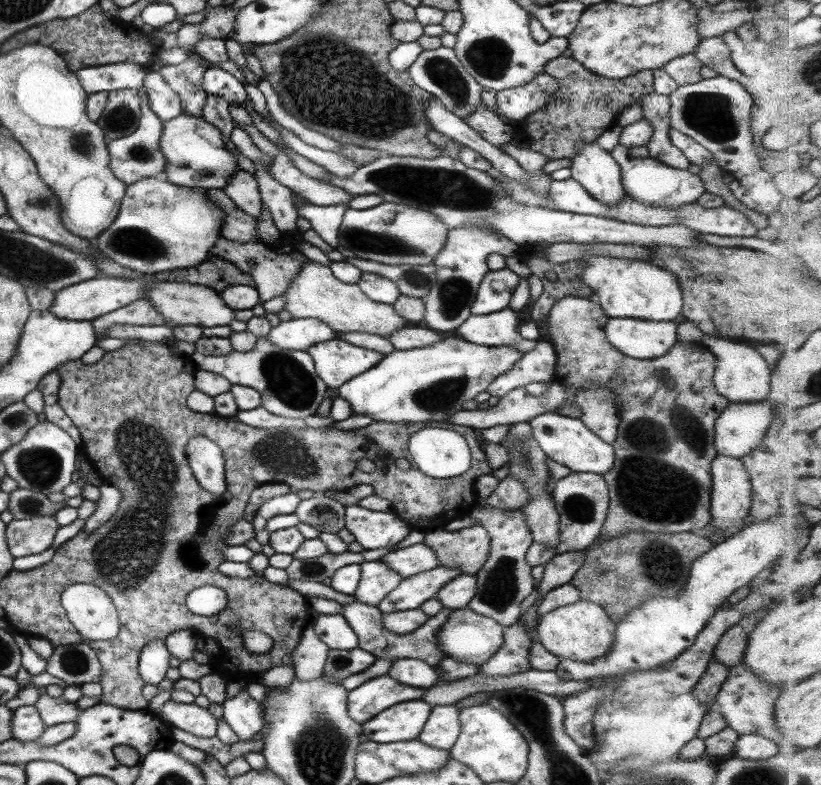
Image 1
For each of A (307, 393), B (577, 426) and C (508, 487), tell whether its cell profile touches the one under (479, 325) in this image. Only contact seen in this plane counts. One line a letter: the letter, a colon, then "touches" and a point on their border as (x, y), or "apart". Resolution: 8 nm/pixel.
A: apart
B: apart
C: apart

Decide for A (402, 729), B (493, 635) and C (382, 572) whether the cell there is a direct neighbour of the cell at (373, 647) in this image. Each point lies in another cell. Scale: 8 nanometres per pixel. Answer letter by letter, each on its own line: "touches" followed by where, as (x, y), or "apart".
A: apart
B: touches (434, 636)
C: touches (364, 603)

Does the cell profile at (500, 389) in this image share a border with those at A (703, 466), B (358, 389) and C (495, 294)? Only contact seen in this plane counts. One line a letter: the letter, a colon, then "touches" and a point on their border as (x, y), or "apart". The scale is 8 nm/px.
A: touches (555, 358)
B: touches (503, 371)
C: apart

